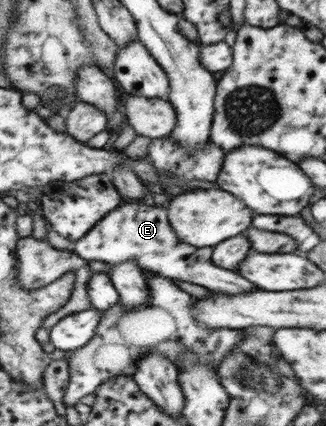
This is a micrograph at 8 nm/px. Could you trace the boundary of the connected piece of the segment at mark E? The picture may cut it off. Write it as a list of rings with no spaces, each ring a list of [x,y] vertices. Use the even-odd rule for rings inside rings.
[[[148,200],[139,203],[127,203],[108,212],[91,228],[90,232],[74,241],[74,250],[84,260],[106,262],[110,265],[124,261],[137,260],[146,274],[152,273],[163,277],[182,280],[204,286],[209,291],[222,294],[242,294],[256,290],[256,286],[235,272],[216,266],[211,261],[213,247],[193,247],[178,239],[167,217],[164,206],[156,208]]]

